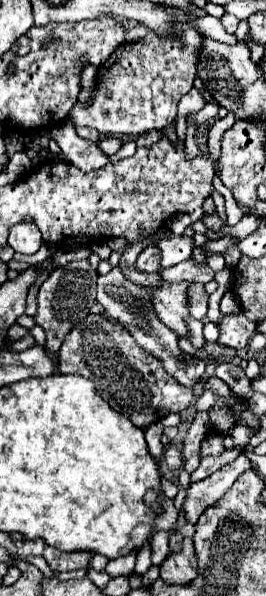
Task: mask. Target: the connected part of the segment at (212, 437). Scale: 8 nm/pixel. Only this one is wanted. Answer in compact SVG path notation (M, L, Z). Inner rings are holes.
M209 428L205 440L201 442L201 456L213 456L213 454L223 454L225 446L223 446L223 438L231 436L233 428L229 432L219 432L215 428Z

